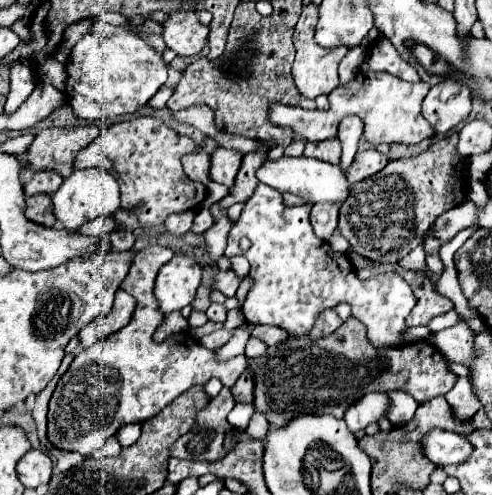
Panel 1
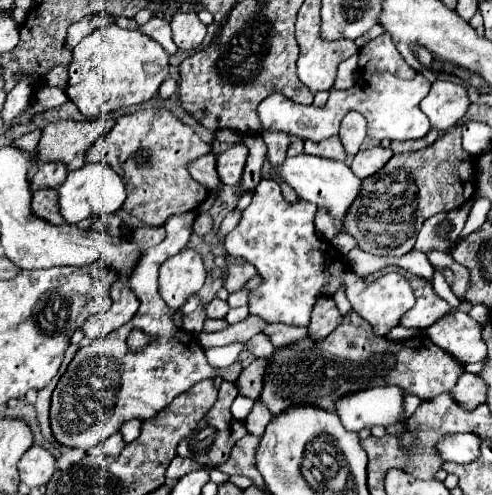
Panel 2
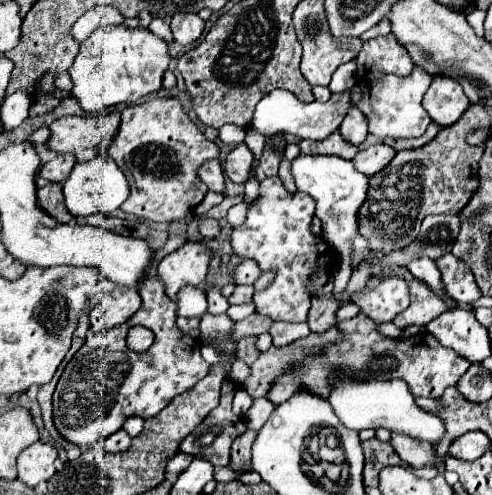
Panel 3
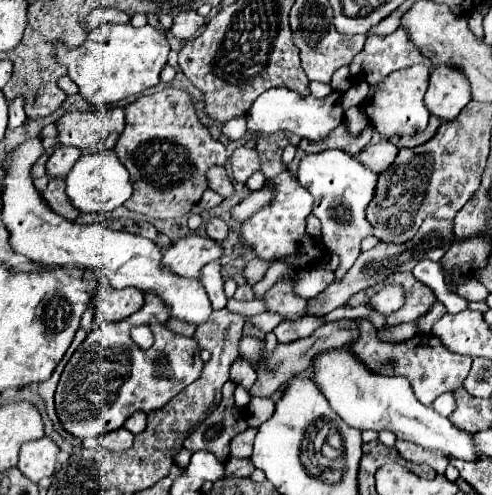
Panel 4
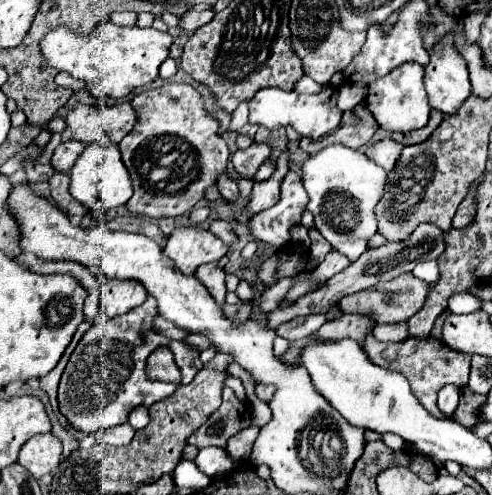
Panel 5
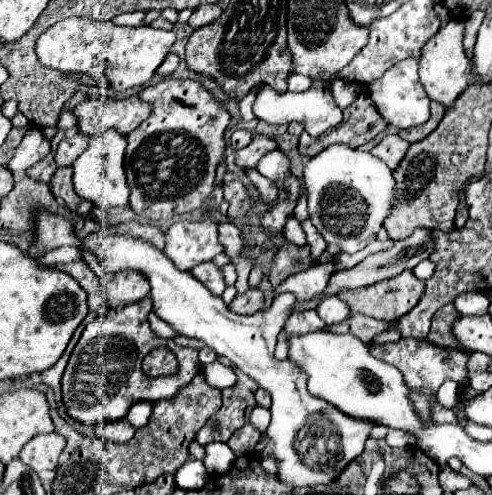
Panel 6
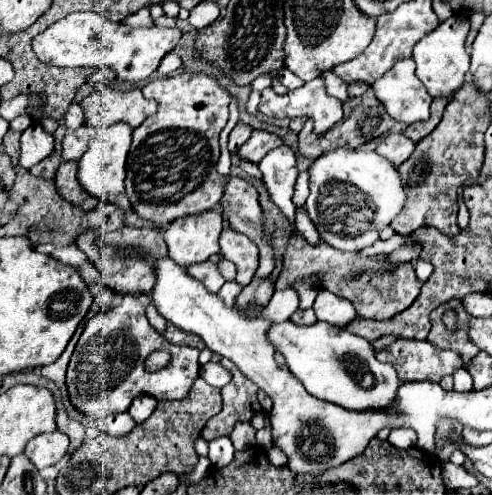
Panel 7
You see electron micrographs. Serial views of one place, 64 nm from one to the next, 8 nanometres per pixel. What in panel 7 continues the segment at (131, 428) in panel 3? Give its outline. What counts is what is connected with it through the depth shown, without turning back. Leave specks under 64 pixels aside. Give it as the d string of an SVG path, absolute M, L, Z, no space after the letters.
M138 396L134 398L132 406L128 408L128 414L134 418L134 422L144 422L156 408L158 400L152 396Z

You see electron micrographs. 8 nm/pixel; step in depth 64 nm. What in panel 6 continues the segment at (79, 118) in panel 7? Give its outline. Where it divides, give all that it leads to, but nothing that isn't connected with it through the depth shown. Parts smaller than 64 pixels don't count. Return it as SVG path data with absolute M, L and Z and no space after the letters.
M62 112L56 128L58 130L76 130L76 116L72 112Z

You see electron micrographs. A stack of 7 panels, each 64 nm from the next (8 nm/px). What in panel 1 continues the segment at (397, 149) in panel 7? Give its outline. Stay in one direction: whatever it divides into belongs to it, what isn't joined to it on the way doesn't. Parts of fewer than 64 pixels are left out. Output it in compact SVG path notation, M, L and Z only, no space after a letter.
M366 150L366 152L358 152L352 166L346 172L346 178L350 184L360 182L364 178L374 176L376 172L380 172L384 166L388 164L388 158L384 154L380 154L378 150Z

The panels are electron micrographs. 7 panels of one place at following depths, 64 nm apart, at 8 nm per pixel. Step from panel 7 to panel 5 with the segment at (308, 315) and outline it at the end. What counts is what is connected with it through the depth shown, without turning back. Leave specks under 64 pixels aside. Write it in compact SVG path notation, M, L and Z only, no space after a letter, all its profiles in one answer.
M324 314L318 316L304 316L304 318L294 318L282 326L276 328L276 334L286 338L286 340L296 340L296 338L306 338L312 332L316 332L328 318Z

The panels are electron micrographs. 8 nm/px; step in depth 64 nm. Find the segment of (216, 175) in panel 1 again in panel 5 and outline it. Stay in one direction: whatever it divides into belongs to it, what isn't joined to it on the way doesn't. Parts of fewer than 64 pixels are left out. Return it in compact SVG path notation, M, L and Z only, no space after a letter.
M250 144L246 150L236 150L232 154L232 164L234 164L234 170L238 172L238 176L242 178L252 178L260 164L270 156L270 148L268 144Z

